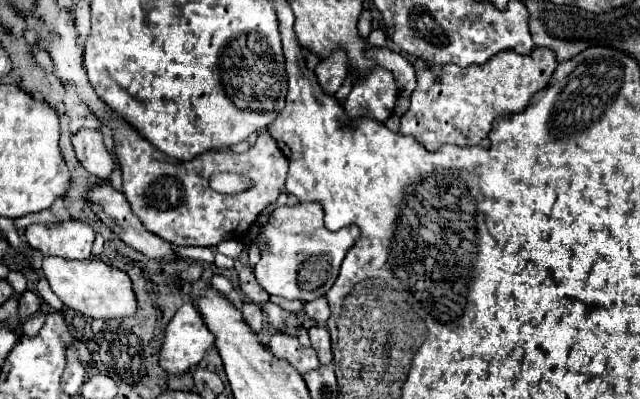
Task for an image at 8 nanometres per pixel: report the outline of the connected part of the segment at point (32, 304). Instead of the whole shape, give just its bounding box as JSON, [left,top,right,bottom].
[19,290,41,318]

